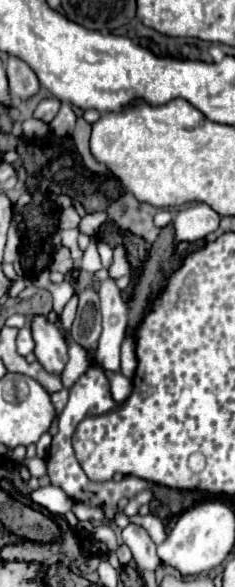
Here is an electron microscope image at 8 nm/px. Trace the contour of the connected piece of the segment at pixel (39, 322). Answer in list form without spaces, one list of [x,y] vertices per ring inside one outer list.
[[[41,314],[31,318],[31,328],[39,364],[51,374],[61,374],[67,364],[67,346],[61,332]]]

